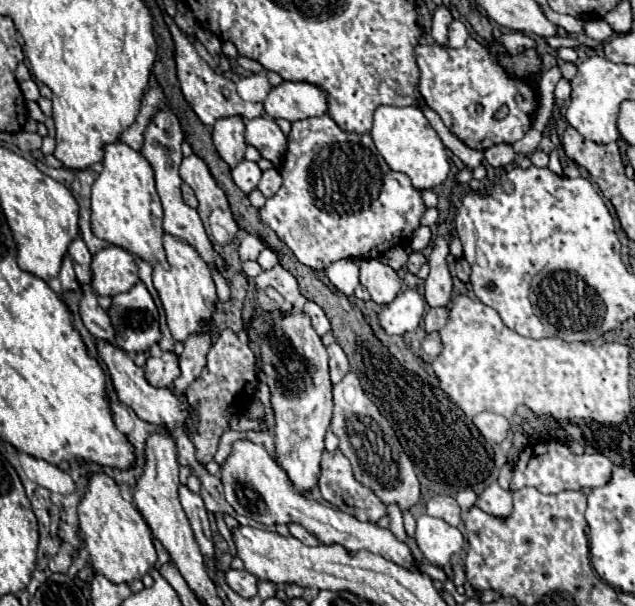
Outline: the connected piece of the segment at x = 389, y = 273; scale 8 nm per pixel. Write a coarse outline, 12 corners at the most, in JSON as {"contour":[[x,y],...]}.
{"contour":[[379,259],[361,261],[359,283],[379,305],[401,289],[397,271]]}

